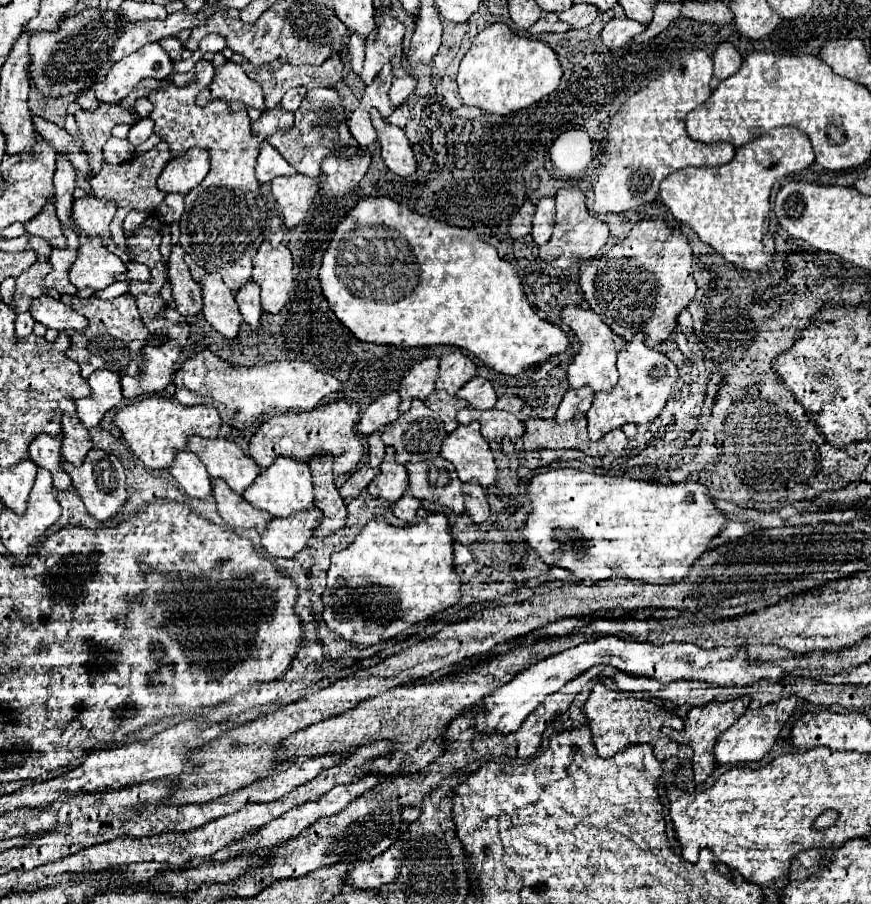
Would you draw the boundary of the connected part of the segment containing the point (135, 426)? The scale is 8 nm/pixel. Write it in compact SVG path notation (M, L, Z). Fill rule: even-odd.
M162 395L146 397L138 403L124 405L114 415L114 425L120 429L122 437L130 445L132 453L148 467L148 469L166 469L174 461L176 451L186 447L188 435L204 435L214 439L220 429L220 415L210 405L194 405L186 407L176 401L170 401Z

